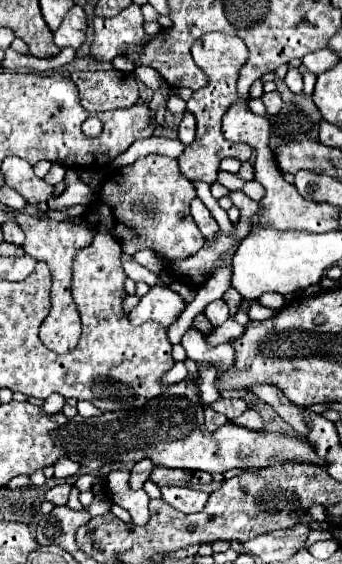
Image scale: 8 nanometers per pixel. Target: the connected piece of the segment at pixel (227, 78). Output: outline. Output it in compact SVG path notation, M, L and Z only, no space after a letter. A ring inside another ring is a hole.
M209 32L203 38L193 42L191 54L196 65L207 76L207 86L193 92L191 100L187 102L187 110L193 112L197 118L197 138L179 156L179 168L187 180L203 180L207 184L213 184L217 178L217 172L219 172L219 162L223 158L231 156L231 158L245 162L245 160L249 160L249 156L253 152L247 144L239 144L239 142L235 144L235 142L225 140L225 136L221 132L221 118L229 110L229 106L237 100L235 82L239 78L240 68L248 59L249 50L241 42L239 36L231 36L231 34L223 34L223 32Z

